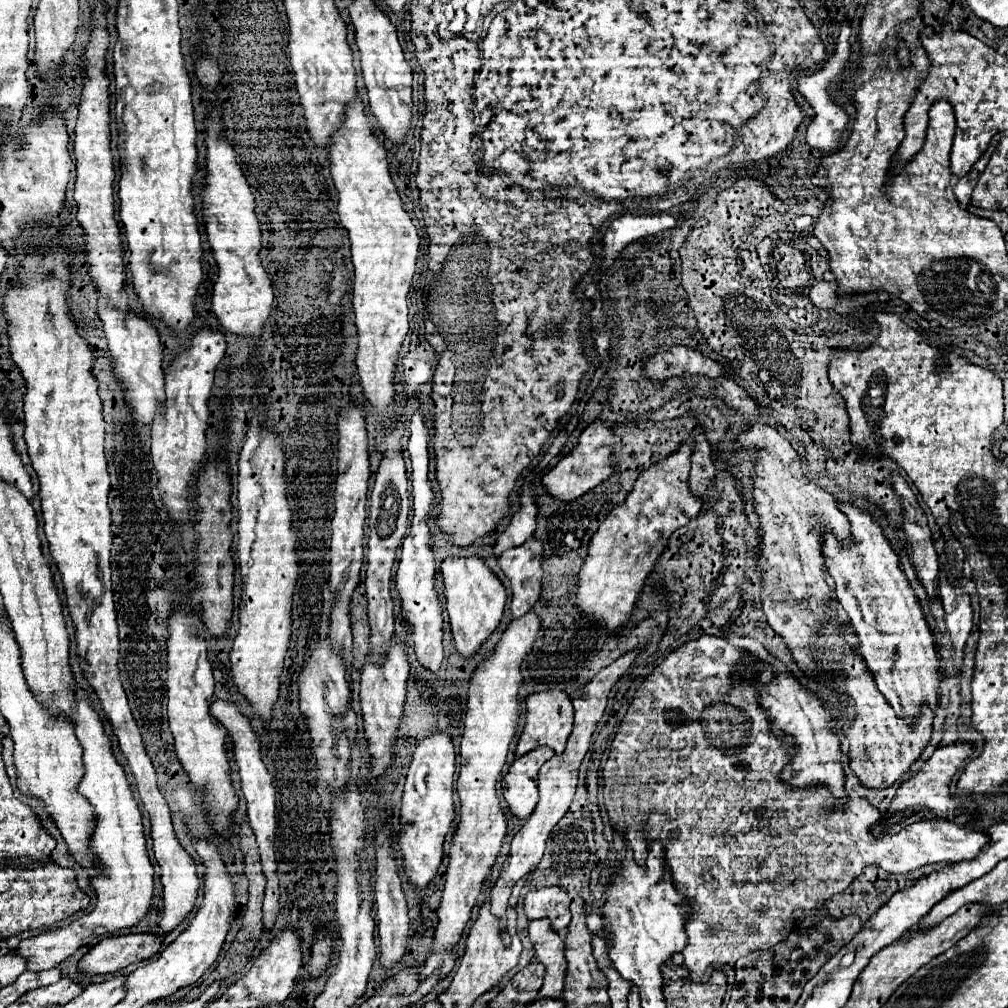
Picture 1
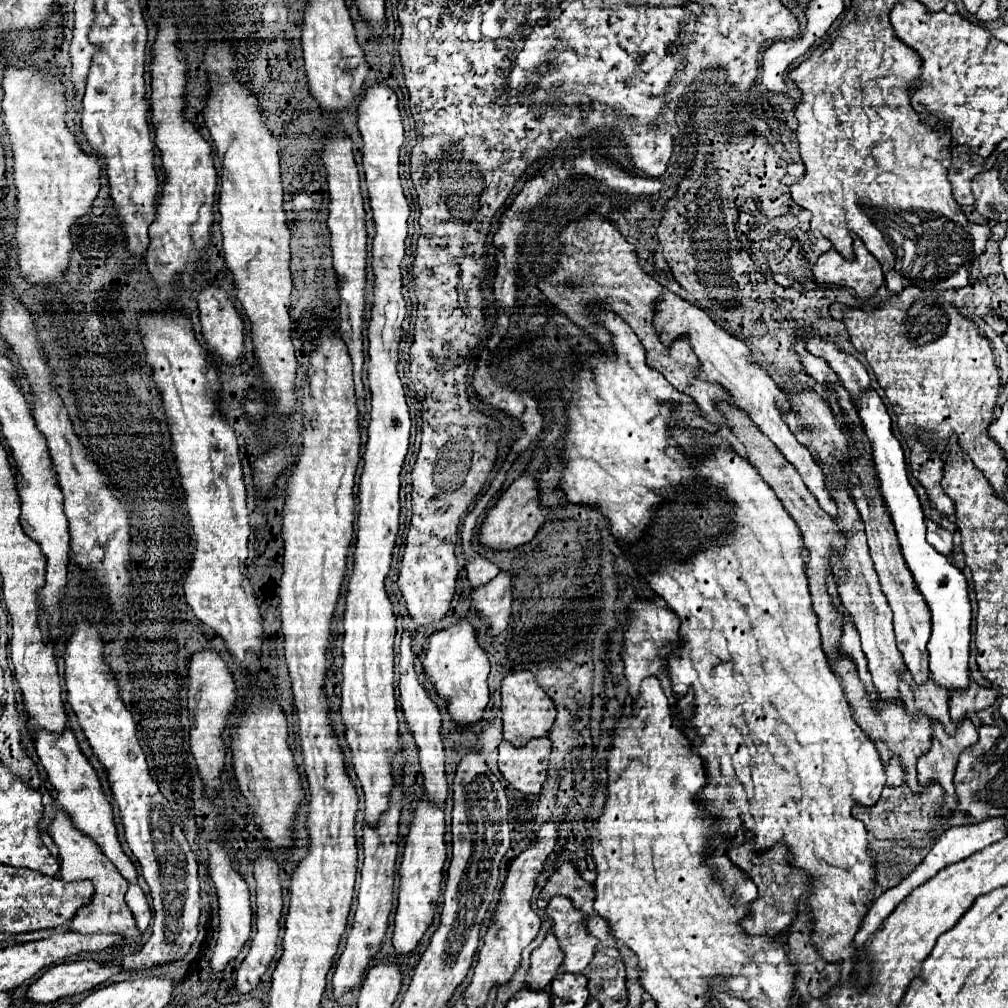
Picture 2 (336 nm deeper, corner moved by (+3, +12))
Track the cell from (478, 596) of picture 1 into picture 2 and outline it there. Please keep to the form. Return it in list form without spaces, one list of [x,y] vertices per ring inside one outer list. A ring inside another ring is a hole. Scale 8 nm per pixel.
[[[460,618],[456,624],[450,624],[444,630],[434,632],[426,640],[426,648],[422,650],[420,662],[424,666],[426,676],[446,702],[446,708],[452,714],[452,720],[458,724],[472,724],[482,718],[482,710],[486,708],[488,696],[488,672],[490,662],[488,654],[478,644],[478,634],[468,618]]]

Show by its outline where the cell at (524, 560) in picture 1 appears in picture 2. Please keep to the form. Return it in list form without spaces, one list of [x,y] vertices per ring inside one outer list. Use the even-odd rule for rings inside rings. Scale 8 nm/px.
[[[500,572],[486,586],[478,586],[472,592],[474,608],[488,620],[492,634],[500,634],[508,626],[514,602],[512,588],[512,574]]]

